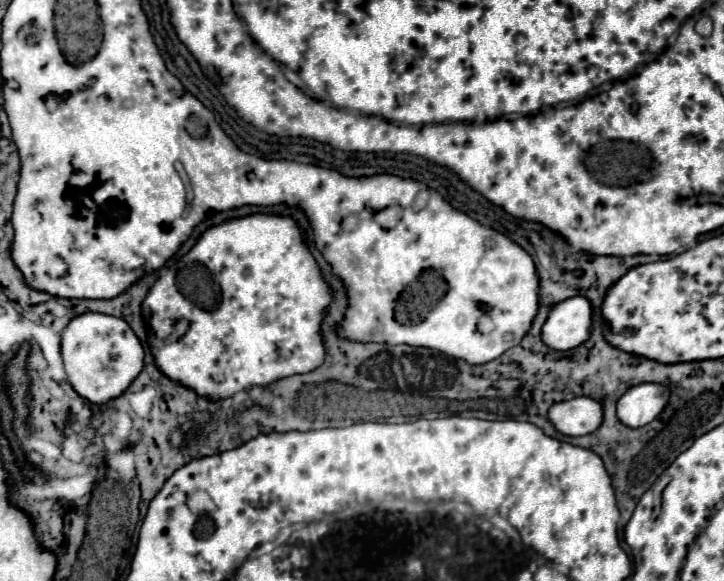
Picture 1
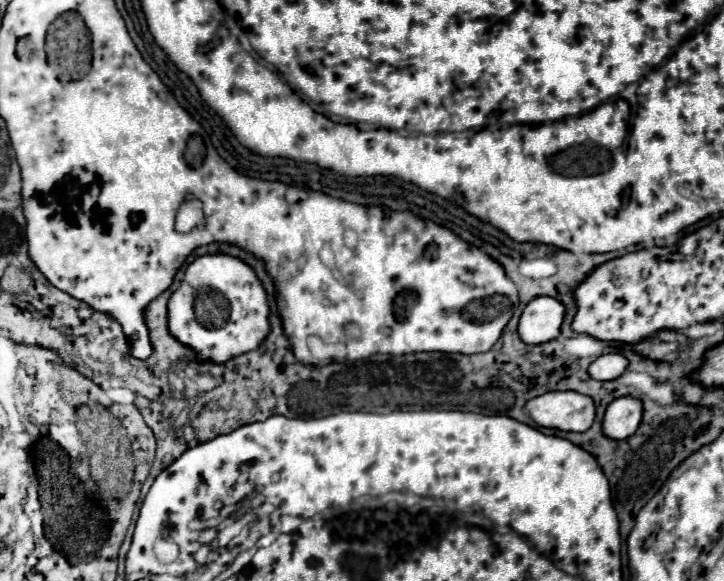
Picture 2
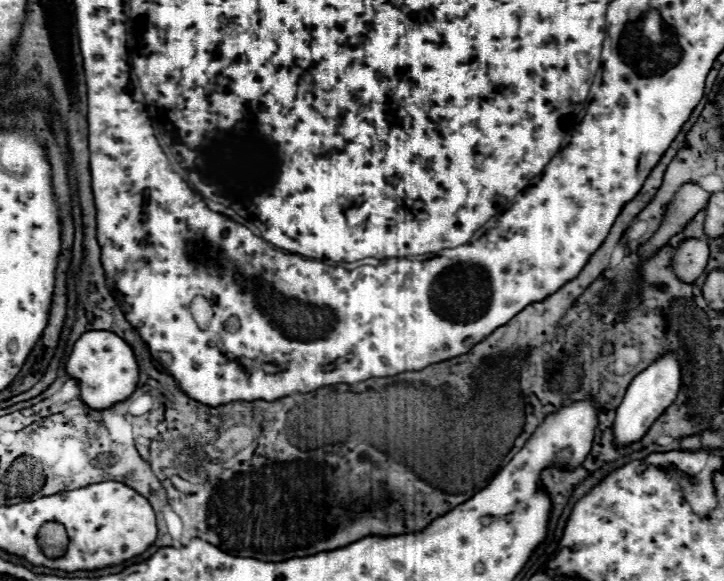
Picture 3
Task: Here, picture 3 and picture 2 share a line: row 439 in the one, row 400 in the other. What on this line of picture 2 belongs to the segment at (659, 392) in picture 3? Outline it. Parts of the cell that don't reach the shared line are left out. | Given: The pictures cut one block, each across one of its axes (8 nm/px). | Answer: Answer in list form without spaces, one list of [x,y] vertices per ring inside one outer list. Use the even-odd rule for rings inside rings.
[[[632,396],[616,398],[606,408],[602,430],[604,434],[608,434],[608,438],[626,440],[638,430],[642,422],[642,414],[644,414],[644,408],[638,398],[632,398]]]

